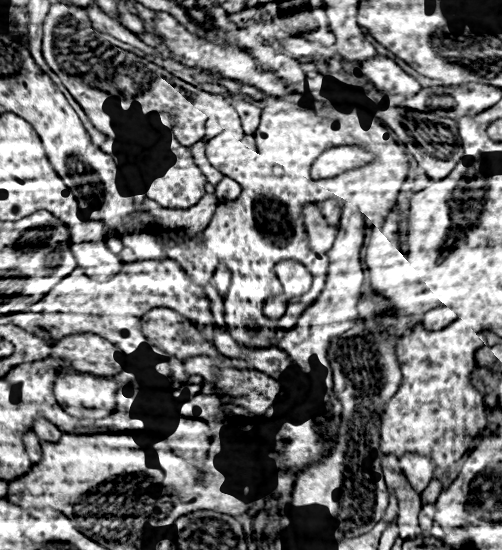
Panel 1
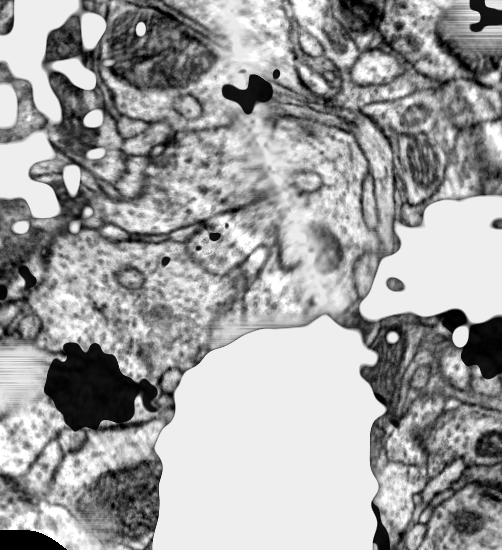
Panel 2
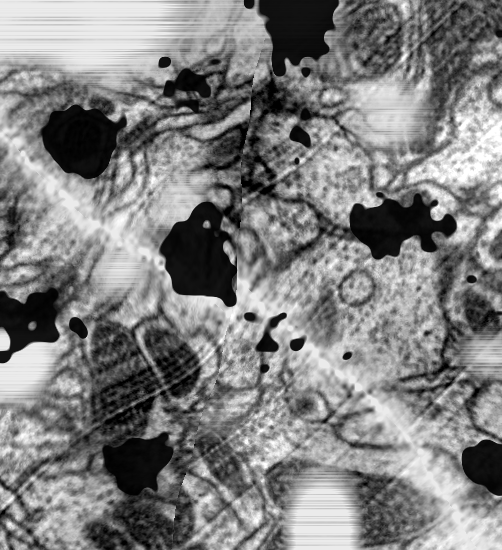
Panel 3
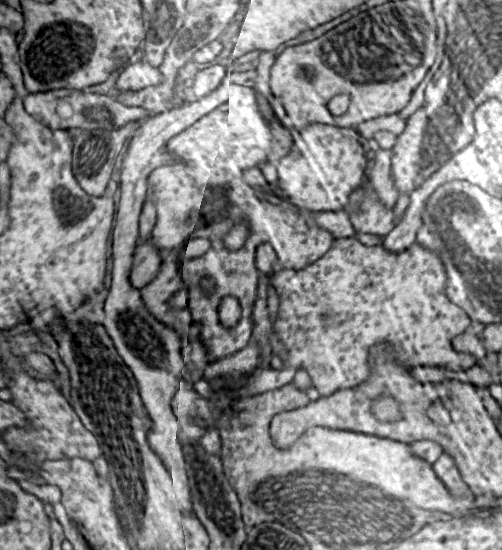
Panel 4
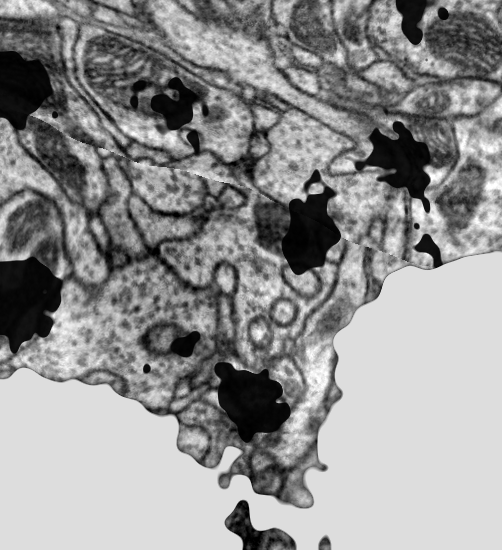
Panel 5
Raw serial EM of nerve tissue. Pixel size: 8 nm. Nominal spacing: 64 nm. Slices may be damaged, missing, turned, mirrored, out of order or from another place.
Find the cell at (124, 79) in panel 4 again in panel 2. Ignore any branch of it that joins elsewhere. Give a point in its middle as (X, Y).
(372, 67)

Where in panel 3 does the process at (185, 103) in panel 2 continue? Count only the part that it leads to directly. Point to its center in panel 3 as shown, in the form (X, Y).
(330, 97)

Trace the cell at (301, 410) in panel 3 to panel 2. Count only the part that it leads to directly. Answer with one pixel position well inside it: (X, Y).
(171, 381)

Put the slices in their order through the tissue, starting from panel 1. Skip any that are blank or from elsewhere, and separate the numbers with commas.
1, 5, 4, 2, 3

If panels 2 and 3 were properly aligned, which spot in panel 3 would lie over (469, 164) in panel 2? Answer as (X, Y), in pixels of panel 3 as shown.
(33, 126)

